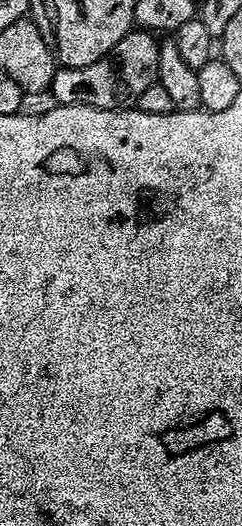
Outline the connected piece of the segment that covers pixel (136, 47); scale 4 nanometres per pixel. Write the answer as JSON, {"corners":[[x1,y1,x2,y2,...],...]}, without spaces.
{"corners":[[133,29,126,33,126,37,122,37,122,41,118,41,118,45,114,45,114,49,110,49,110,53,106,53,106,57,102,57,90,65,82,65,81,67,61,66,57,69,54,73,50,95,53,95,56,98,53,100,62,107,86,105,87,107,106,109,107,111,122,111,131,108,137,97,146,89,150,89,152,83,157,82,159,52,160,43,153,32]]}

